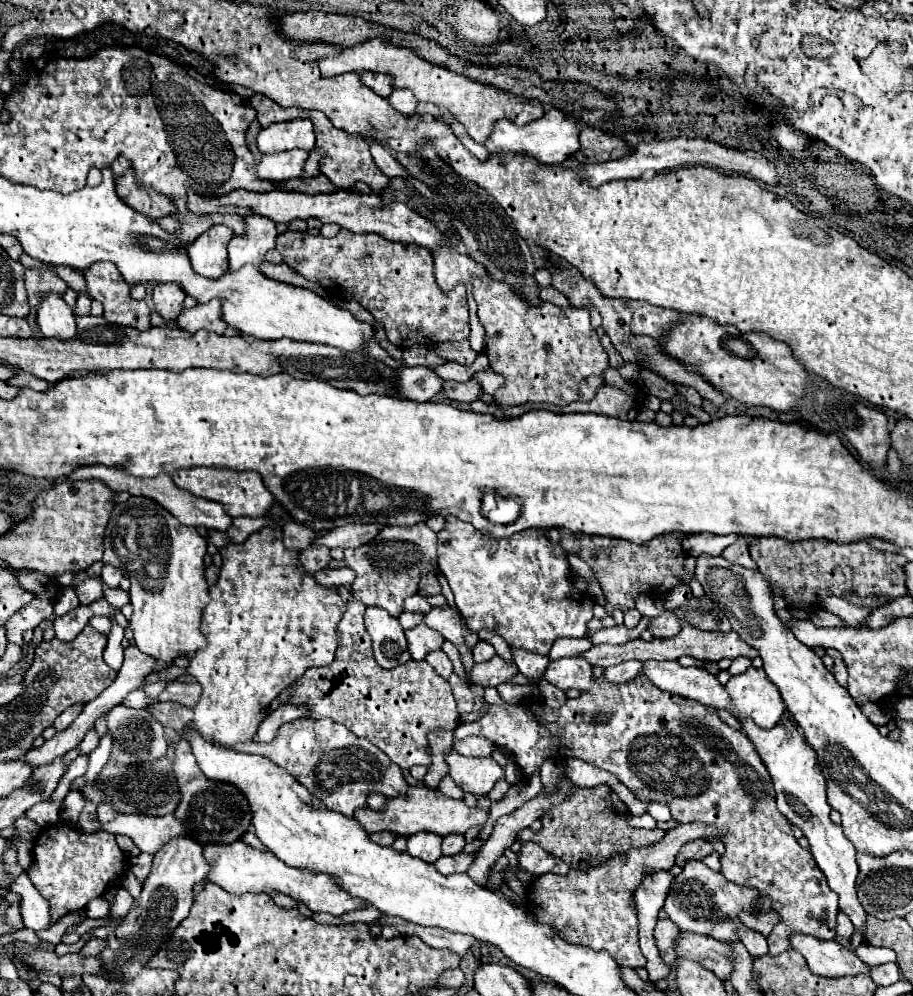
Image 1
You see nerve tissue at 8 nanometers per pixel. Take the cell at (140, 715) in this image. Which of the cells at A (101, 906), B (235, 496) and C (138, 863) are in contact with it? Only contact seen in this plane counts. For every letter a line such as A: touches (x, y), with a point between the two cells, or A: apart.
A: apart
B: apart
C: apart

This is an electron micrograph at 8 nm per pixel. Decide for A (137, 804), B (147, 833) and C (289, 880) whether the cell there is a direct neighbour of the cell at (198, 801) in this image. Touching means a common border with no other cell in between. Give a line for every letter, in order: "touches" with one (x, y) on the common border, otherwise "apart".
A: touches (176, 783)
B: touches (182, 821)
C: touches (222, 843)

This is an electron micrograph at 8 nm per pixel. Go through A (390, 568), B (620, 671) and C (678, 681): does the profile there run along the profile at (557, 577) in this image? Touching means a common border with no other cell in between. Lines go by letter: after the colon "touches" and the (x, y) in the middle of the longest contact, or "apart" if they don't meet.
A: touches (436, 549)
B: apart
C: apart

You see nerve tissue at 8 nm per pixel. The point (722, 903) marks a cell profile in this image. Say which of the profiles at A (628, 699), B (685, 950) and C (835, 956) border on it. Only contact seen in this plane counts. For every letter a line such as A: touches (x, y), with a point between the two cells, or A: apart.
A: touches (748, 887)
B: touches (702, 935)
C: apart

